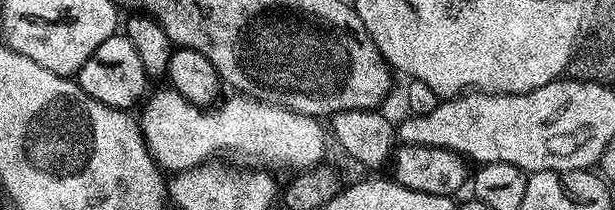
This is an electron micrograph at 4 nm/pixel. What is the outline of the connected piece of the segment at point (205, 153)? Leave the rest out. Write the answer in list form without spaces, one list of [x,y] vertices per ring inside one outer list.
[[[170,87],[154,93],[146,98],[142,106],[141,128],[147,149],[165,171],[201,165],[219,155],[215,153],[222,149],[248,149],[264,157],[271,165],[288,165],[291,171],[312,169],[324,160],[323,148],[328,141],[325,129],[319,126],[322,124],[316,118],[309,115],[294,113],[279,105],[267,105],[263,101],[252,101],[250,97],[242,95],[232,96],[232,101],[224,100],[212,111],[204,111]]]

